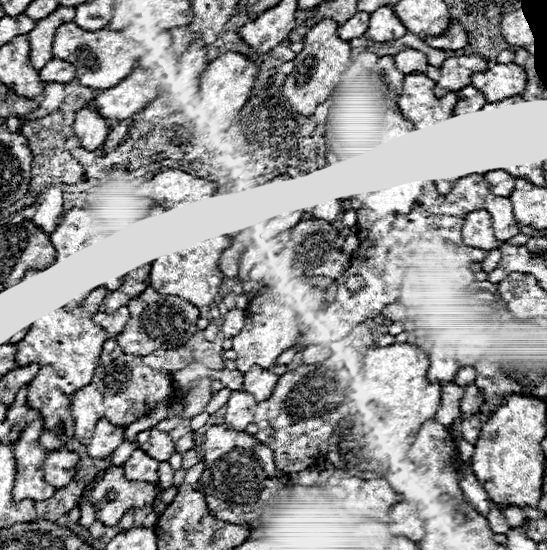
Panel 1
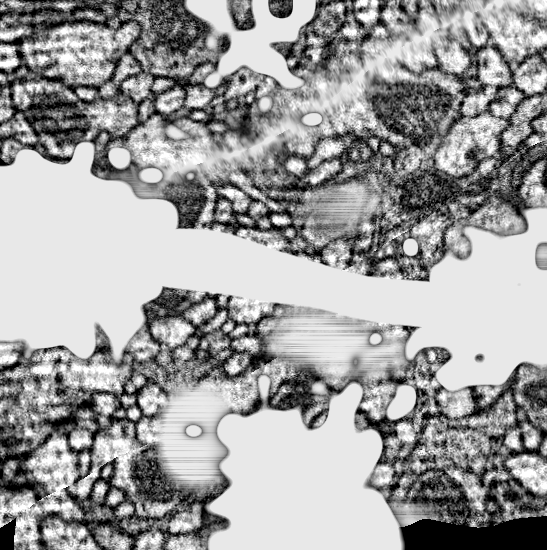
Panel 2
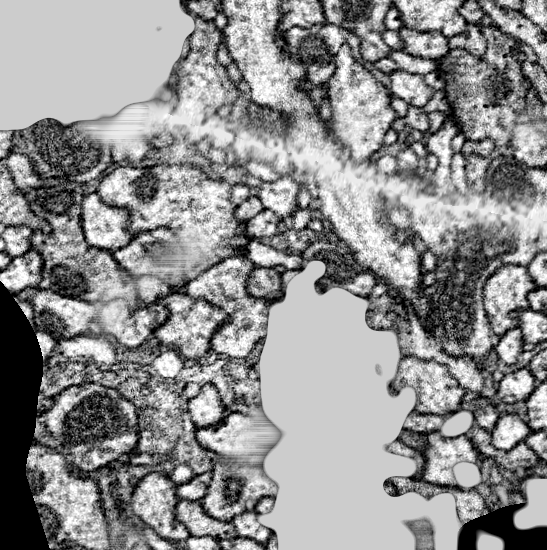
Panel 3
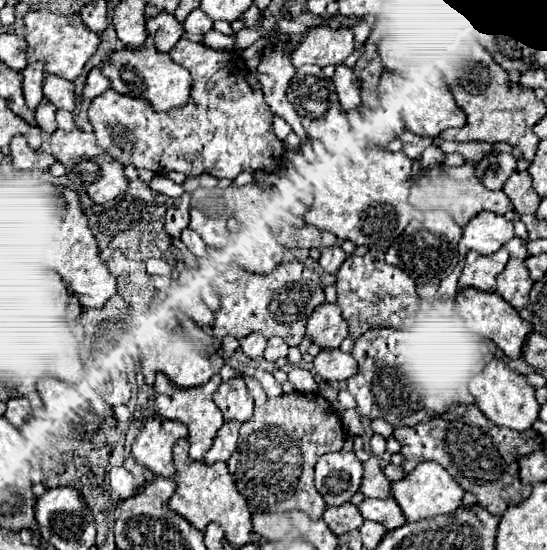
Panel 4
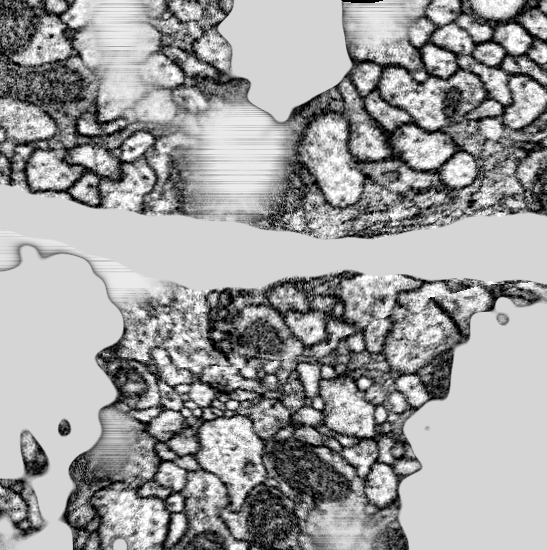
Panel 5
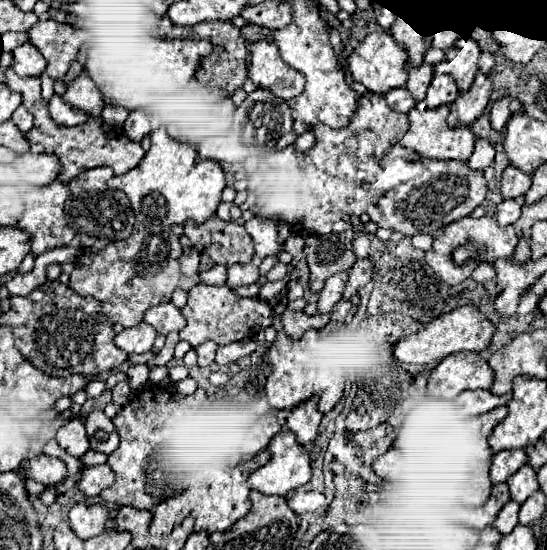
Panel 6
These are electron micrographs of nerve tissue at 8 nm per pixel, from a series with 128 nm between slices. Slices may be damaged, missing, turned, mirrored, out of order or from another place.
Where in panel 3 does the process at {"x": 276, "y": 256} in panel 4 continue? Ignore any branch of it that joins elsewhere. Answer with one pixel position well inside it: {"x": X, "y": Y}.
{"x": 467, "y": 246}

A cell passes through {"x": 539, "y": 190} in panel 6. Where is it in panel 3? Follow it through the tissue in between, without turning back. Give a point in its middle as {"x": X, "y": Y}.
{"x": 509, "y": 430}

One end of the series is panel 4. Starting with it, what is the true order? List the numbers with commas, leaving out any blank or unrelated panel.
4, 6, 1, 5, 2, 3

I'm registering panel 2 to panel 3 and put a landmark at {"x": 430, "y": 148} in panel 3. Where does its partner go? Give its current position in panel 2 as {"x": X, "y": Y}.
{"x": 224, "y": 99}

